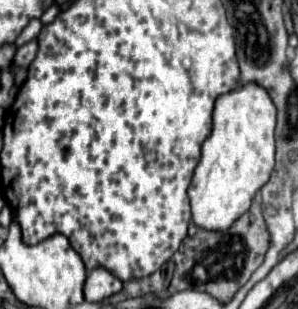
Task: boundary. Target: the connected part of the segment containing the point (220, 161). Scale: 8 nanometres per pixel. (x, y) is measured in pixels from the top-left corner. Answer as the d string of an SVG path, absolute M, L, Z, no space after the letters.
M253 83L243 85L231 93L225 93L215 101L213 127L203 143L201 161L187 189L191 201L191 217L197 227L207 231L225 231L251 207L253 195L269 181L269 175L275 166L276 122L277 110L271 97L265 93L265 89Z

